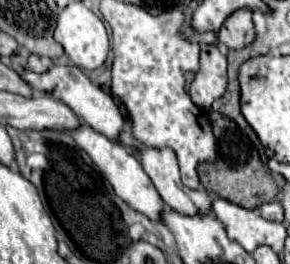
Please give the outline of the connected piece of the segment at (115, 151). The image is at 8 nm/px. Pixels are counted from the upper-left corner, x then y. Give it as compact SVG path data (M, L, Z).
M82 125L80 129L72 131L70 133L74 137L74 141L92 157L94 165L100 169L100 173L110 181L110 185L114 187L116 195L128 205L132 207L134 211L146 215L150 221L154 223L162 223L160 221L160 215L162 211L166 209L166 203L162 201L162 197L156 193L156 187L152 185L150 177L146 175L146 171L142 169L142 163L128 151L124 149L124 145L118 145L118 143L112 143L108 137L96 133L92 127L88 125Z

